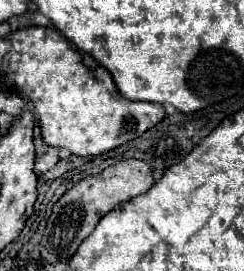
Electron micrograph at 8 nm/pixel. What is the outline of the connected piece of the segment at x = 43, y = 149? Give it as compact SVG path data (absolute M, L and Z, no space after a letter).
M38 127L34 129L34 145L36 145L36 163L34 163L36 173L44 173L44 171L52 169L58 161L58 149L50 147L42 141L42 137L38 133Z

